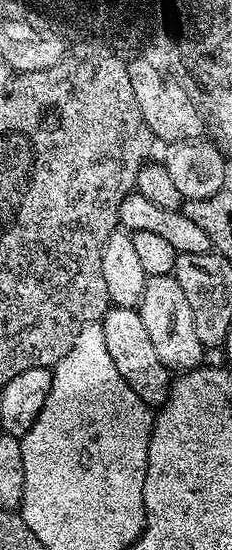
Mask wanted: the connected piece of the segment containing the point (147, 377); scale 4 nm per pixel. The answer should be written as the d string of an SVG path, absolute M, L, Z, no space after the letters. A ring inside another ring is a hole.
M110 307L107 310L100 336L116 363L116 371L120 371L122 378L130 384L132 391L136 391L145 405L160 407L170 394L172 373L164 363L160 363L160 355L156 355L156 347L144 327L144 319L140 319L137 309Z

